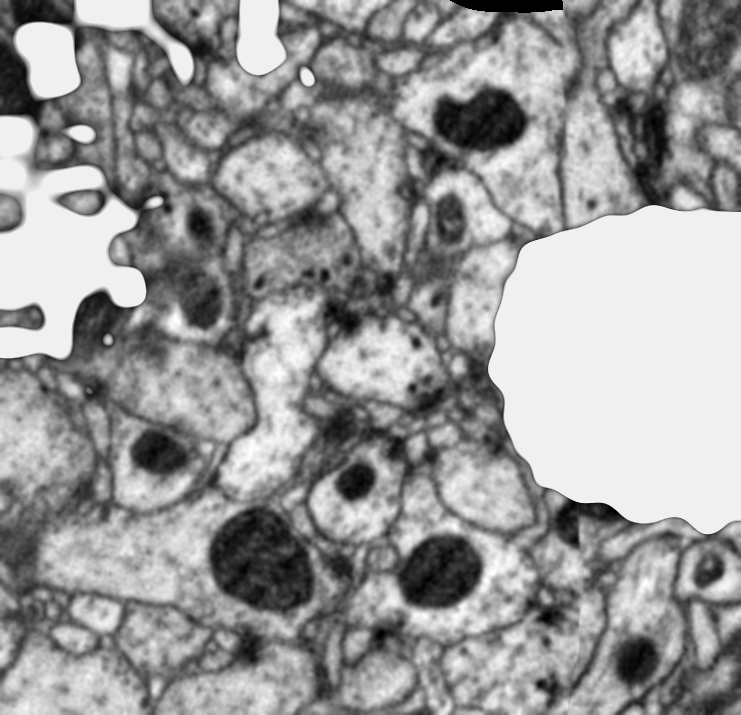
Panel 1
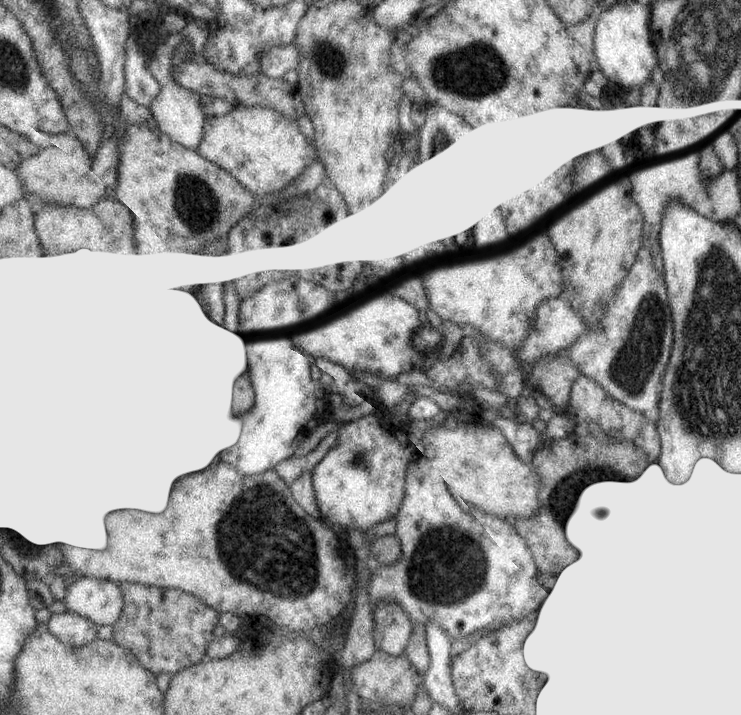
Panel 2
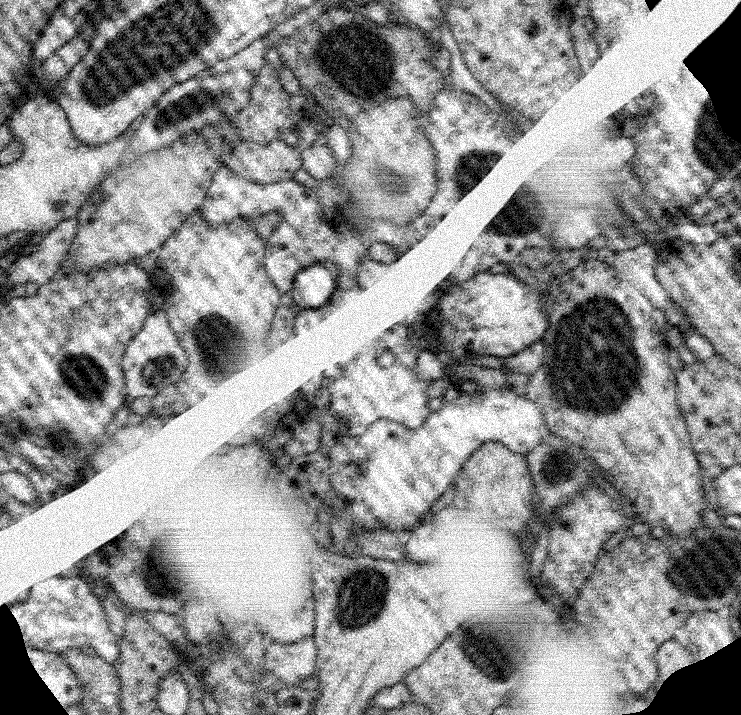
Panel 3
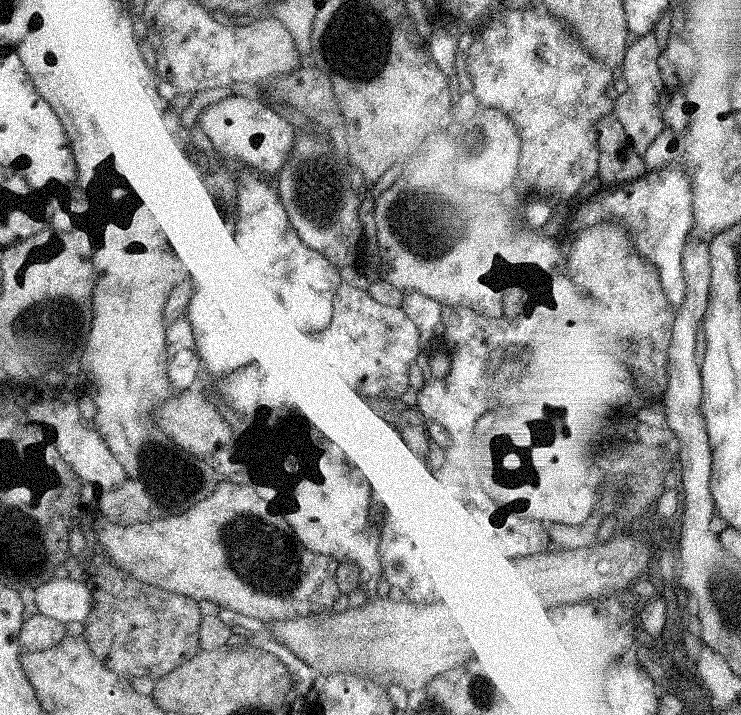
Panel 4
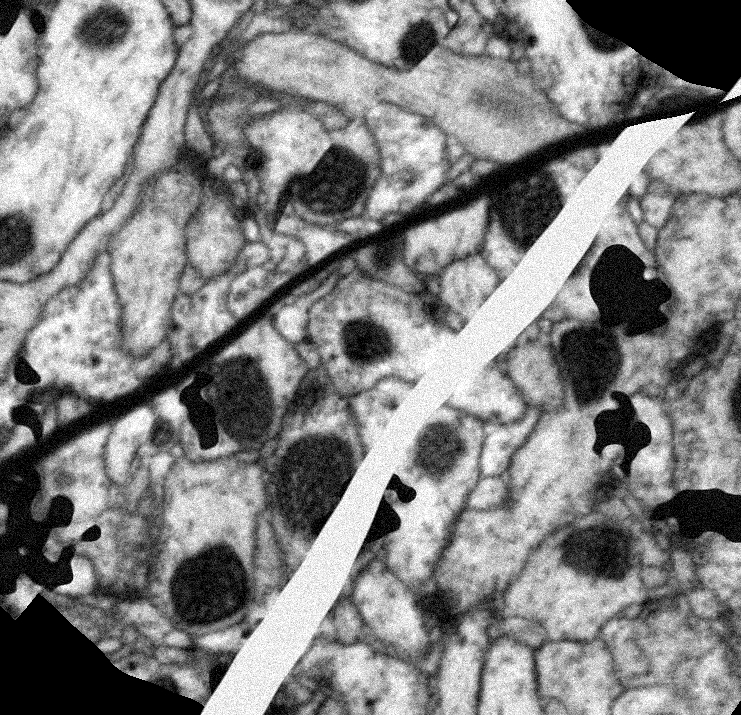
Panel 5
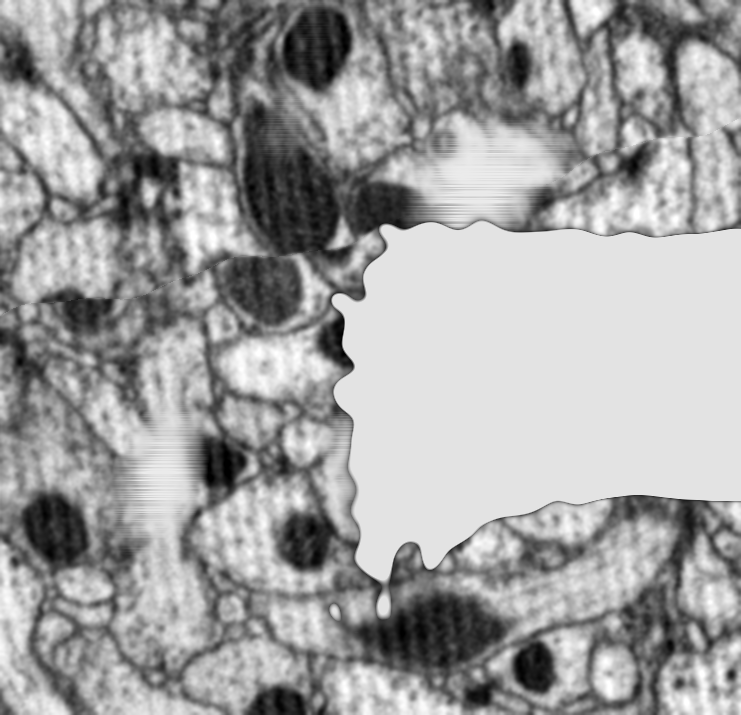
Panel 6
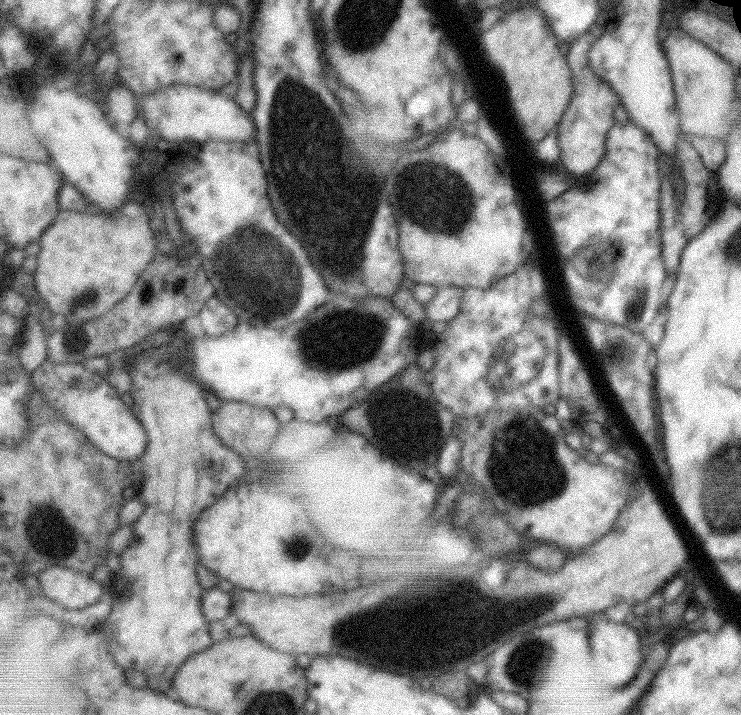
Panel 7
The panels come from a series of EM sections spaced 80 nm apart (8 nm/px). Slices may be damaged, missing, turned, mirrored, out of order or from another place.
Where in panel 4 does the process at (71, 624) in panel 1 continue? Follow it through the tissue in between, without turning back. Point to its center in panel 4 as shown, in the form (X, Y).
(40, 633)

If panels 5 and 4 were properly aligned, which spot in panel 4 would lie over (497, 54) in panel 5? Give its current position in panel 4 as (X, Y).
(420, 695)

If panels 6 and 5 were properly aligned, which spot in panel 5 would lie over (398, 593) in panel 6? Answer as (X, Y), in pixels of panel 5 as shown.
(506, 155)

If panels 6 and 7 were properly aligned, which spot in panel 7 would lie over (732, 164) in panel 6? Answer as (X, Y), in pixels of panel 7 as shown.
(700, 177)

